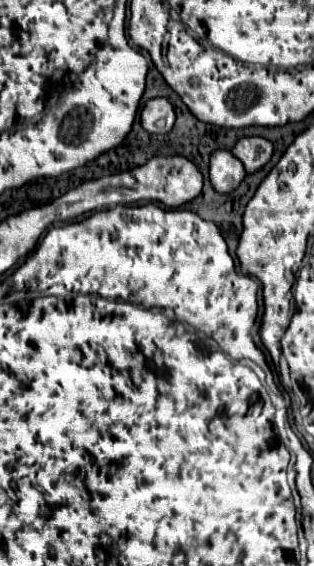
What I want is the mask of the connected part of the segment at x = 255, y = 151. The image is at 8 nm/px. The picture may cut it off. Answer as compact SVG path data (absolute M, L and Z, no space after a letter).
M246 136L240 138L236 142L236 146L232 148L234 156L242 160L244 168L248 174L256 172L258 168L262 168L270 158L272 158L272 142L262 138L262 136Z

